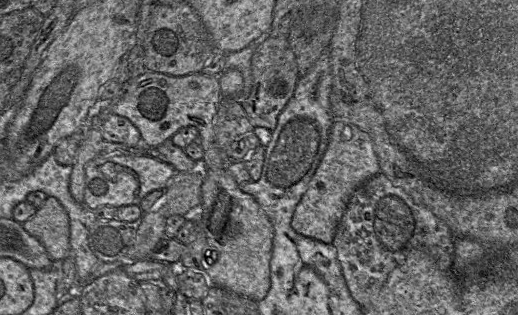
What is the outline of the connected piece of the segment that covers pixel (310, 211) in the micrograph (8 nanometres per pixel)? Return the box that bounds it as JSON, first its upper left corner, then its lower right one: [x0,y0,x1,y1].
[291,120,379,244]

